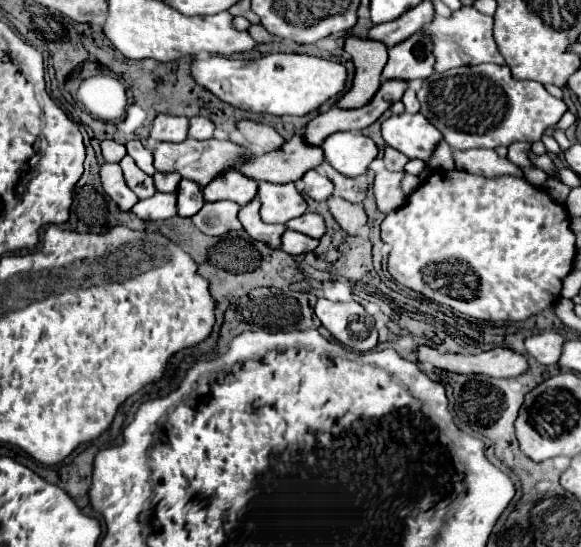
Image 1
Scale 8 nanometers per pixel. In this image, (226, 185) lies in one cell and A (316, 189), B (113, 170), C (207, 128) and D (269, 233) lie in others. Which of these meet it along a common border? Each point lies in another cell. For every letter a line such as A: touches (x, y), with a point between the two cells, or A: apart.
A: apart
B: apart
C: apart
D: touches (248, 200)

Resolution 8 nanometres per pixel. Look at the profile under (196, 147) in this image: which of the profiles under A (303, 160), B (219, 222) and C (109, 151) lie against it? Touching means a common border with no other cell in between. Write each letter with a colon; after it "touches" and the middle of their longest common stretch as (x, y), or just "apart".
A: touches (241, 160)
B: apart
C: apart

